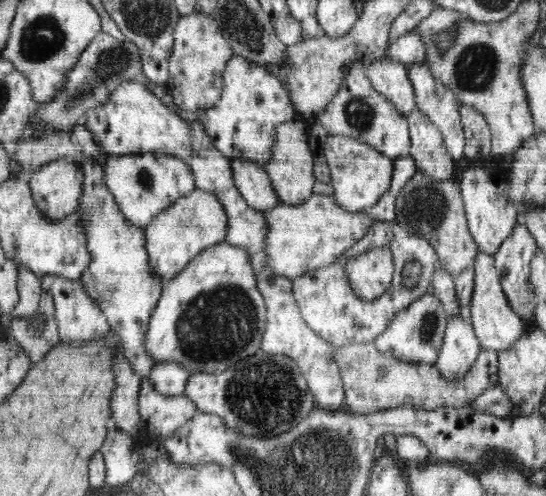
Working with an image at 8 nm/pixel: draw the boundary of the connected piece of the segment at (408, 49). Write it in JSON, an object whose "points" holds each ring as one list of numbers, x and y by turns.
{"points":[[418,28,411,29,392,42,390,59,402,65,426,63,426,42,422,41]]}

